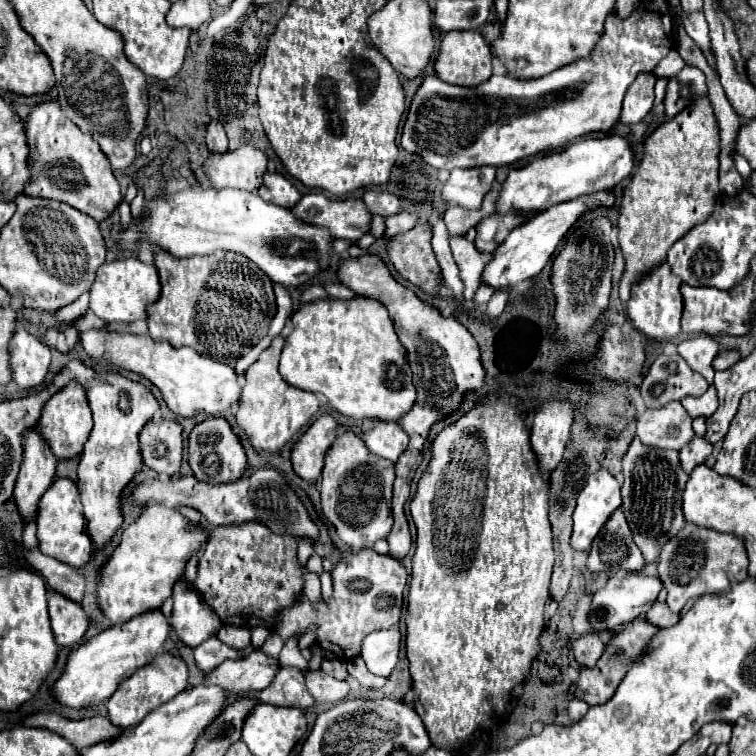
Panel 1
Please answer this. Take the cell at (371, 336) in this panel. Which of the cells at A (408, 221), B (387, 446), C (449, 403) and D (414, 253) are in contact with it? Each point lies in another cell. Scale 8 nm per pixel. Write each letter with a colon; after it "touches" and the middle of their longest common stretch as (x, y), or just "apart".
A: apart
B: touches (383, 419)
C: touches (400, 343)
D: apart

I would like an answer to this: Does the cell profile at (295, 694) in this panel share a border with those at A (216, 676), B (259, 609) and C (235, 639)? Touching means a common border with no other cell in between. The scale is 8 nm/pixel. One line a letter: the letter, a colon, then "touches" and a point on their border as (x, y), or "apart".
A: touches (269, 683)
B: apart
C: apart

